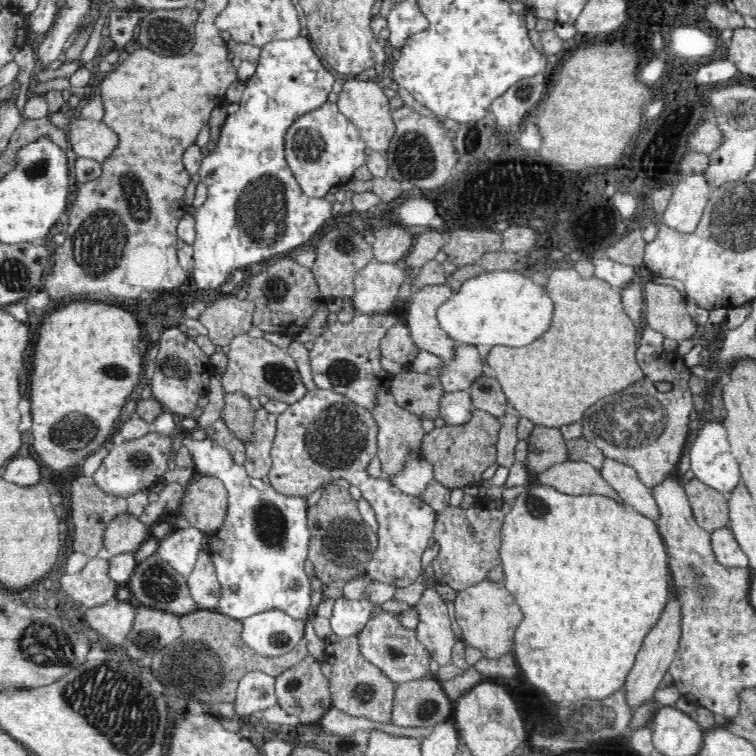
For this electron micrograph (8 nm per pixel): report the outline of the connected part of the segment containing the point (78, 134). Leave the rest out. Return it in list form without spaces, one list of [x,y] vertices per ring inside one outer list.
[[[58,111],[51,114],[50,121],[56,128],[62,128],[66,132],[66,140],[72,144],[77,157],[93,158],[102,164],[117,145],[117,134],[103,122],[66,118]]]

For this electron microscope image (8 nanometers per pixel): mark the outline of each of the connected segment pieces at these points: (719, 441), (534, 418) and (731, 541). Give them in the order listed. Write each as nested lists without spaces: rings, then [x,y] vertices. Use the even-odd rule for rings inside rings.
[[[706,421],[698,426],[698,432],[694,432],[687,438],[685,444],[686,452],[690,456],[690,470],[704,484],[720,491],[724,496],[742,479],[740,466],[730,450],[730,441],[727,437],[727,430],[722,426],[721,421]]]
[[[564,266],[552,268],[552,270],[548,272],[546,280],[548,280],[548,282],[544,284],[544,288],[546,288],[550,300],[554,302],[554,312],[552,312],[552,318],[550,318],[549,322],[550,330],[547,330],[546,334],[542,334],[536,342],[531,342],[528,346],[492,346],[486,355],[485,362],[492,368],[495,378],[498,379],[501,389],[506,395],[508,404],[512,405],[519,412],[520,416],[528,418],[533,424],[556,427],[559,429],[562,425],[572,424],[580,417],[583,417],[581,410],[588,408],[588,406],[592,404],[596,404],[598,397],[601,399],[604,395],[610,394],[610,391],[623,389],[629,382],[634,382],[642,378],[643,372],[635,357],[635,350],[638,349],[639,332],[635,328],[634,321],[630,319],[630,315],[626,313],[625,306],[621,301],[621,294],[616,287],[613,287],[608,281],[597,276],[584,278],[584,276],[580,276],[576,270],[570,270],[570,268],[564,268]]]
[[[728,526],[720,527],[710,533],[709,542],[715,559],[724,566],[749,567],[748,557],[738,545],[732,529]]]

